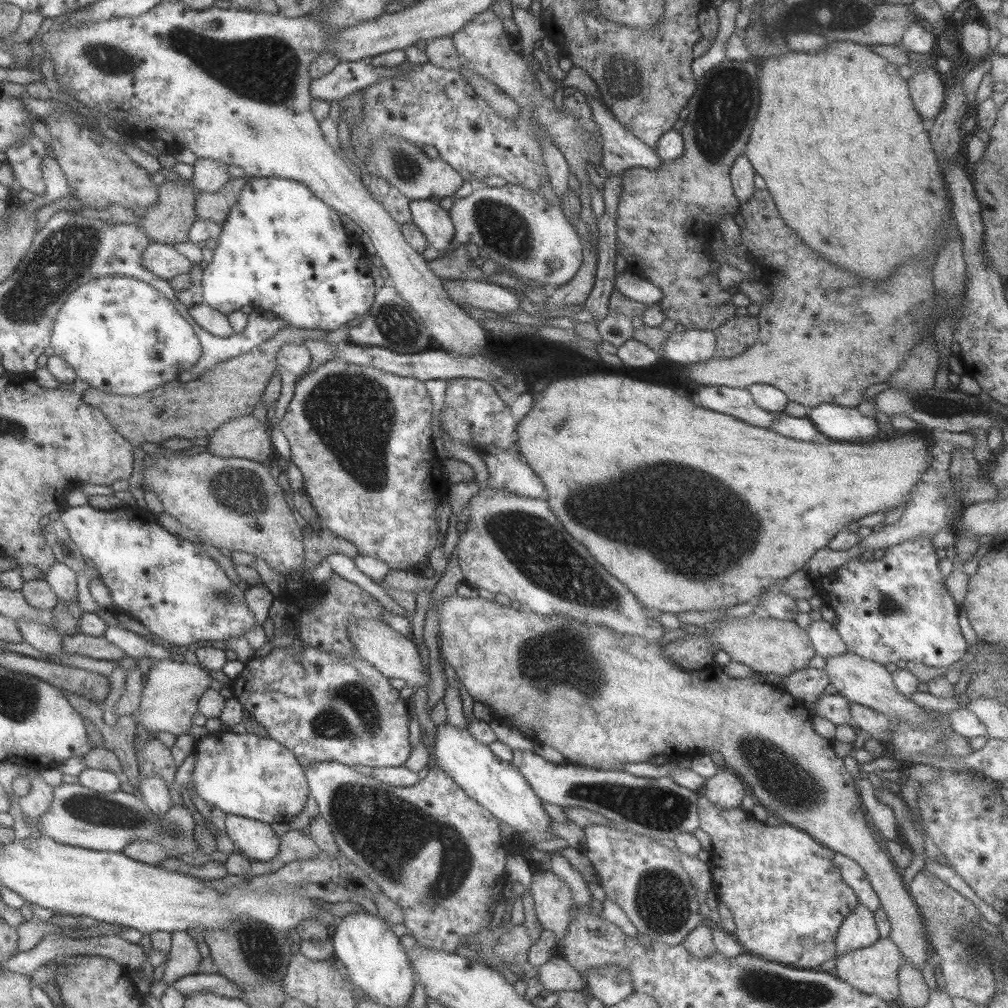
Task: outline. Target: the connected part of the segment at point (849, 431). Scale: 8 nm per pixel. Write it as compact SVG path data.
M821 403L810 407L807 417L821 437L833 441L865 443L884 436L877 427L876 419L862 415L856 407Z

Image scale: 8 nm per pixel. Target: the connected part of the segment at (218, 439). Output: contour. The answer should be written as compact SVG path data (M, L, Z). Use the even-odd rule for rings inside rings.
M251 414L231 419L216 428L211 436L207 437L205 452L220 457L237 457L253 460L259 463L273 463L276 455L269 435L270 425L268 421L260 422Z

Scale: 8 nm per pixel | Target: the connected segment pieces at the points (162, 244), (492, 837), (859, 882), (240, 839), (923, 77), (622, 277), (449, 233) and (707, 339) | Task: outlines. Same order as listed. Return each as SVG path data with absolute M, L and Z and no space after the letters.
M151 241L143 252L142 266L167 281L175 275L188 274L192 263L186 256L181 256L168 241Z
M335 761L309 763L304 768L304 773L310 795L313 796L315 804L319 807L320 816L329 825L338 850L352 863L355 863L369 879L375 882L383 895L401 907L404 926L409 930L407 934L410 934L415 939L416 944L420 948L453 954L457 946L467 946L467 935L471 935L471 933L475 933L475 931L487 926L495 906L501 899L502 887L507 882L508 875L505 870L507 855L510 852L519 853L530 849L530 844L526 844L522 840L519 843L513 843L512 841L510 842L509 838L503 838L498 827L499 822L488 811L485 811L485 808L482 808L475 800L467 796L465 791L458 787L445 771L437 768L428 768L425 777L409 787L395 787L383 784L371 776L365 776L356 772L353 767Z
M839 852L833 854L832 861L839 869L841 878L845 881L845 884L849 885L851 890L855 892L858 902L861 902L871 912L877 910L880 906L879 899L871 888L864 870L854 860Z
M227 815L224 825L235 851L251 861L270 861L279 852L279 837L273 833L269 824Z
M932 57L923 61L921 70L913 71L907 79L908 91L915 111L920 118L931 122L941 111L945 100L945 86L941 82L940 74L933 69Z
M629 270L616 273L615 278L613 278L613 286L629 300L635 300L641 304L651 305L660 302L661 297L663 297L663 292L651 284L650 280L642 279Z
M429 199L410 201L409 211L411 222L425 235L429 248L441 252L441 257L456 248L451 244L454 240L454 227L448 211Z
M686 329L672 331L663 342L661 356L682 365L700 363L715 355L714 331L706 329Z

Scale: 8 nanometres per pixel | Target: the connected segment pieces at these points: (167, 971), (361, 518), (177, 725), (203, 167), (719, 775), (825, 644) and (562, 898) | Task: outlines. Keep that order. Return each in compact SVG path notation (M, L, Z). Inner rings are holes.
M186 931L171 932L170 950L168 951L162 980L166 983L180 980L182 976L195 974L197 965L201 962L196 942Z
M341 358L329 359L320 364L315 370L307 372L299 380L295 380L293 396L287 410L276 425L288 441L291 462L299 468L302 475L302 486L315 509L315 514L321 520L321 525L335 535L353 543L357 554L371 556L385 562L390 569L417 572L419 562L428 558L429 553L436 547L437 525L434 518L437 503L446 498L448 482L441 473L441 462L433 450L429 448L431 435L431 399L422 380L411 376L391 374L373 366L359 366L343 362Z
M177 657L153 661L141 691L139 707L133 713L135 725L141 726L150 735L169 733L177 737L189 733L191 718L197 712L197 702L209 688L211 679L207 670L201 670L196 664L186 663Z
M197 157L192 167L191 180L201 193L217 192L231 177L227 172L228 165L218 160Z
M723 766L719 767L717 773L705 781L700 791L707 797L710 804L720 810L726 810L727 808L739 807L741 798L745 796L748 789L739 775Z
M822 619L811 620L805 631L809 635L815 654L819 656L837 656L847 651L847 645L843 643L841 635L830 623Z
M551 872L531 873L530 893L534 900L534 911L543 929L563 938L569 926L569 910L573 906L573 896L567 884Z

